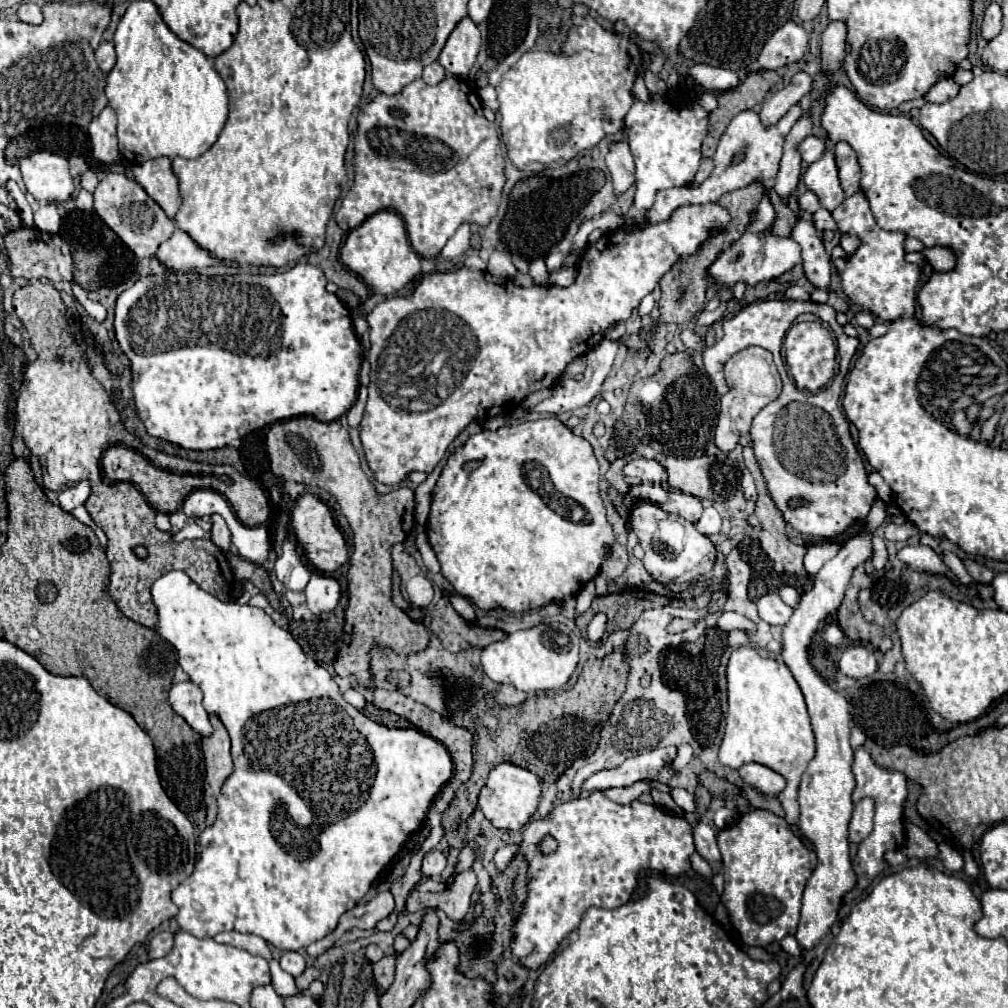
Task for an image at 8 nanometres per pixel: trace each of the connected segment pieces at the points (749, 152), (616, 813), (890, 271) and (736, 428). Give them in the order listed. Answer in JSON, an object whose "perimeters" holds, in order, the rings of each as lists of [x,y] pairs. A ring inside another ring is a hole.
{"perimeters":[[[[792,106],[790,112],[776,124],[776,126],[770,126],[770,128],[764,128],[760,124],[760,118],[754,110],[746,110],[746,112],[740,112],[726,128],[726,132],[722,134],[720,138],[720,144],[718,144],[718,150],[714,154],[714,172],[708,180],[704,180],[698,188],[670,188],[670,190],[662,190],[658,192],[656,196],[656,202],[654,202],[654,208],[646,212],[646,216],[642,220],[638,220],[638,224],[654,224],[654,222],[660,222],[660,220],[668,220],[670,214],[678,208],[678,206],[686,206],[686,204],[706,204],[706,202],[712,202],[712,200],[718,200],[722,194],[726,192],[732,192],[732,190],[738,190],[738,188],[744,188],[744,186],[750,186],[754,182],[760,182],[764,184],[766,188],[770,188],[776,180],[776,174],[778,174],[778,164],[780,164],[780,158],[782,158],[782,148],[784,148],[784,142],[786,142],[786,136],[790,132],[790,128],[794,126],[794,122],[800,118],[800,106]],[[738,150],[744,150],[744,160],[736,166],[730,166],[730,160],[732,160],[732,154],[736,154]]],[[[590,792],[588,796],[560,804],[544,820],[534,820],[524,830],[522,854],[530,860],[530,884],[528,884],[528,902],[524,914],[516,922],[516,936],[512,940],[514,960],[526,968],[540,968],[558,948],[562,938],[578,928],[582,914],[592,908],[616,908],[630,900],[632,890],[638,884],[640,872],[658,872],[662,876],[684,876],[690,868],[690,854],[694,852],[692,826],[674,814],[666,814],[656,806],[642,804],[634,800],[628,806],[612,802],[604,792]],[[544,836],[552,836],[558,842],[558,848],[550,854],[540,850]]],[[[856,192],[854,196],[846,198],[834,212],[832,218],[836,220],[836,226],[840,234],[858,236],[860,246],[858,250],[848,258],[848,266],[842,272],[842,288],[844,294],[854,300],[864,310],[872,312],[874,316],[882,320],[896,320],[914,316],[916,310],[916,284],[920,280],[920,268],[916,264],[910,264],[904,256],[904,232],[886,232],[882,230],[868,206],[868,200],[862,192]]],[[[750,346],[750,352],[738,352],[724,367],[728,392],[722,396],[718,426],[714,432],[714,444],[722,452],[736,448],[738,440],[750,432],[752,418],[782,392],[782,380],[773,361],[773,355],[759,346]]]]}

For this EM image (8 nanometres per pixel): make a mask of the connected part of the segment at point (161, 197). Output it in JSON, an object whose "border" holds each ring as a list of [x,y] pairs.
{"border":[[[156,158],[134,166],[134,178],[148,192],[148,196],[166,212],[166,216],[174,220],[176,212],[182,206],[182,194],[178,178],[172,172],[172,160]]]}

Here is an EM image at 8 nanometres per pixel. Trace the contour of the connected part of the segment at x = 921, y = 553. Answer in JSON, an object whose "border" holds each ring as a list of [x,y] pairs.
{"border":[[[906,546],[906,548],[902,548],[902,550],[898,552],[898,558],[900,558],[904,564],[908,564],[910,568],[914,568],[914,570],[932,572],[932,574],[944,572],[944,574],[948,574],[948,576],[956,582],[954,574],[946,568],[946,564],[938,558],[938,554],[936,554],[930,546]]]}

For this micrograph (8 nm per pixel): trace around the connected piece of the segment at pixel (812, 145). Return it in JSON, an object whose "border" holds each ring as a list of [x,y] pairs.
{"border":[[[806,136],[806,140],[802,140],[798,150],[800,150],[802,160],[812,164],[814,160],[818,160],[822,156],[822,152],[826,150],[826,144],[820,138],[816,138],[816,136]]]}

